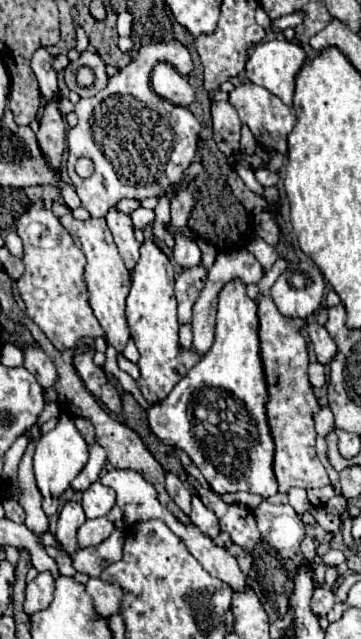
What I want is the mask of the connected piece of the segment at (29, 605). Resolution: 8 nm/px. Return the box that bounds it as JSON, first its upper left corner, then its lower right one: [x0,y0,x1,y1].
[24,571,54,613]

